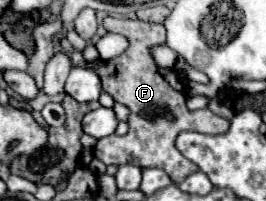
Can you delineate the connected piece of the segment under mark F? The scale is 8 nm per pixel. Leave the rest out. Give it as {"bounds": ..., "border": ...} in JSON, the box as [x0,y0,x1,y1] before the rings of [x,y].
{"bounds":[94,17,228,185],"border":[[[106,17],[104,27],[112,33],[122,33],[128,37],[130,47],[126,53],[112,61],[102,61],[98,59],[94,63],[96,73],[102,79],[102,87],[108,95],[114,97],[114,101],[124,103],[130,109],[130,131],[128,135],[108,135],[96,141],[94,145],[94,157],[104,161],[106,165],[136,165],[136,167],[158,167],[168,173],[174,185],[180,185],[190,173],[196,173],[198,167],[182,157],[182,153],[176,149],[176,137],[182,131],[196,131],[196,133],[206,133],[206,135],[222,135],[228,131],[228,121],[222,117],[216,117],[210,109],[198,109],[198,111],[188,111],[186,107],[186,91],[184,85],[172,77],[168,81],[158,65],[154,63],[150,55],[150,47],[156,43],[166,41],[166,31],[164,25],[160,23],[146,23],[138,19],[116,19],[116,17]]]}

